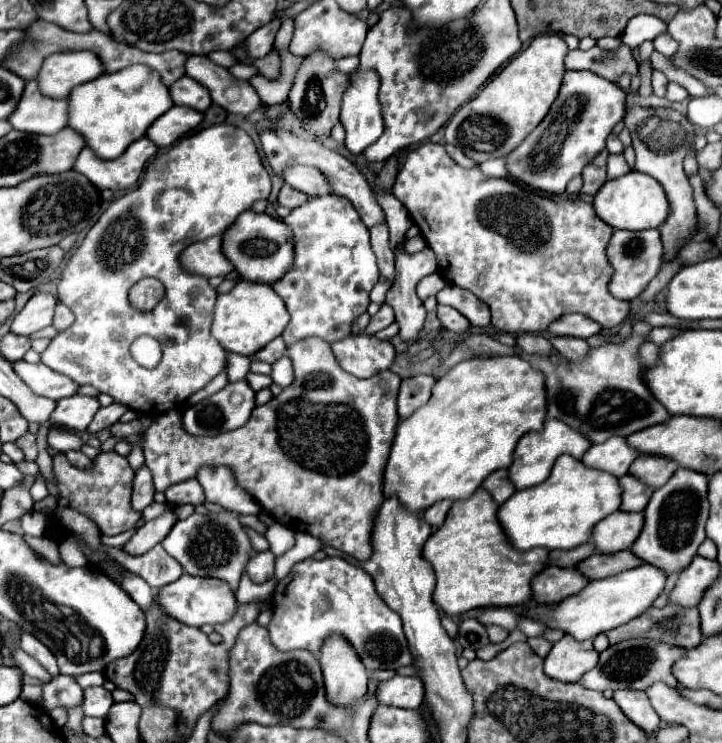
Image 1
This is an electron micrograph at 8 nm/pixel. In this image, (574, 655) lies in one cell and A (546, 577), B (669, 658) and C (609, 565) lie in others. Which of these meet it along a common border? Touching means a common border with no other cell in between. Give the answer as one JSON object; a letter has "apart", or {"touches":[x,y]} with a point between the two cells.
{"A":"apart","B":{"touches":[592,668]},"C":"apart"}

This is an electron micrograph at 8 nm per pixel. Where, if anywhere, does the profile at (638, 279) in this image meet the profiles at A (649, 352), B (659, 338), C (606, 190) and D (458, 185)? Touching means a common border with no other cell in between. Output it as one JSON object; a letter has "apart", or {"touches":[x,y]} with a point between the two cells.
{"A":"apart","B":"apart","C":{"touches":[636,230]},"D":{"touches":[613,271]}}

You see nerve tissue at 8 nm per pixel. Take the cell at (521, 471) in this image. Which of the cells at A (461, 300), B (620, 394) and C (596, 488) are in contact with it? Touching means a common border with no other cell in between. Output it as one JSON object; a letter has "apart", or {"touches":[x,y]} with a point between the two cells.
{"A":"apart","B":{"touches":[571,428]},"C":{"touches":[550,470]}}

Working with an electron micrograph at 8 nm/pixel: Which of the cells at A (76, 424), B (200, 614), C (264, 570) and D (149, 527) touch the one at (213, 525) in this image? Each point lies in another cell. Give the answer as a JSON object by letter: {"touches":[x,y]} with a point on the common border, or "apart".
{"A":"apart","B":{"touches":[211,577]},"C":{"touches":[248,561]},"D":{"touches":[169,531]}}

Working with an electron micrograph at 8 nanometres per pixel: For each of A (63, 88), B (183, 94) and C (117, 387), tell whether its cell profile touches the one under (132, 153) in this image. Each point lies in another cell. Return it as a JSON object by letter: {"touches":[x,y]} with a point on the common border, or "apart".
{"A":"apart","B":"apart","C":{"touches":[143,169]}}

